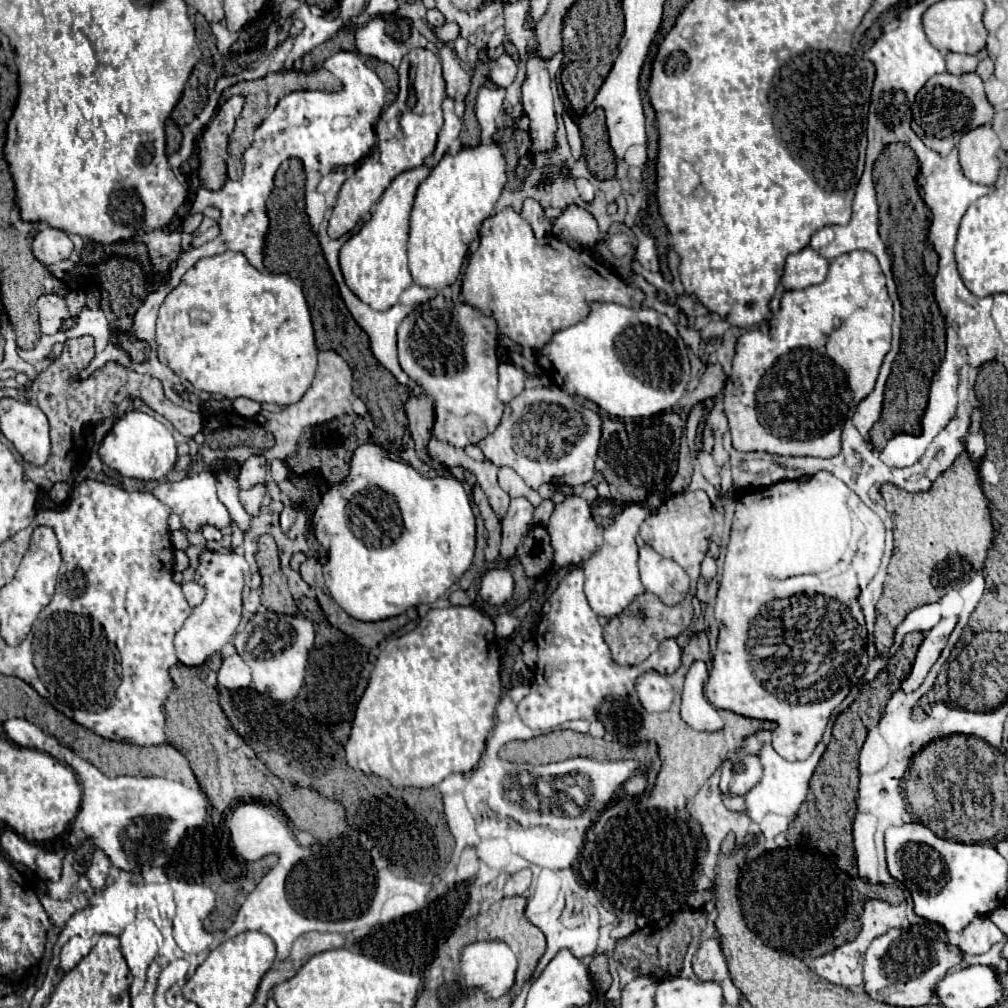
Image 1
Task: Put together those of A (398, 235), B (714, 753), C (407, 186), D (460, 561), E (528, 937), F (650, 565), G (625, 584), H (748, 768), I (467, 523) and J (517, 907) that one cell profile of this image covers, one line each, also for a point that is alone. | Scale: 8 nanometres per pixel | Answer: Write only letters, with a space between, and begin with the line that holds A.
A C
B
D I
E J
F
G
H

